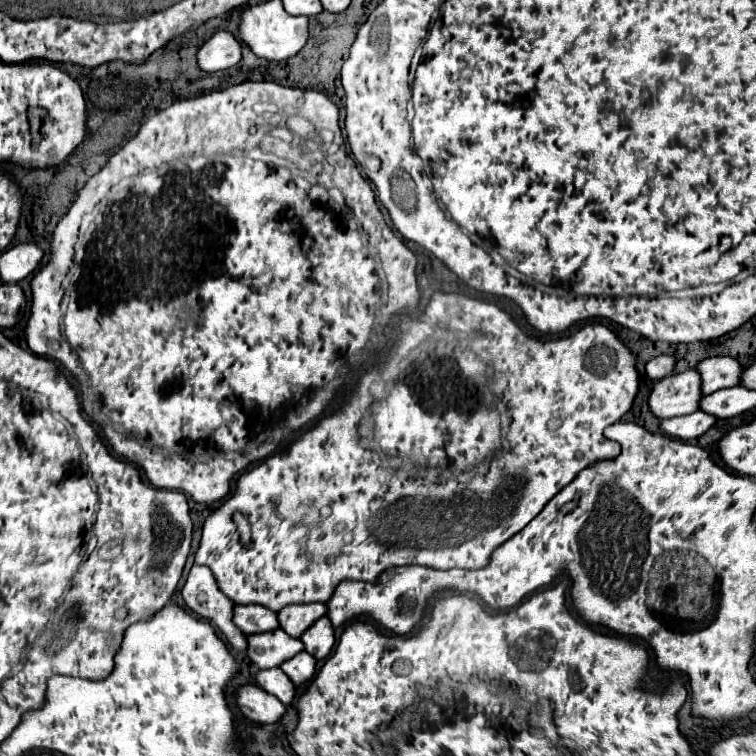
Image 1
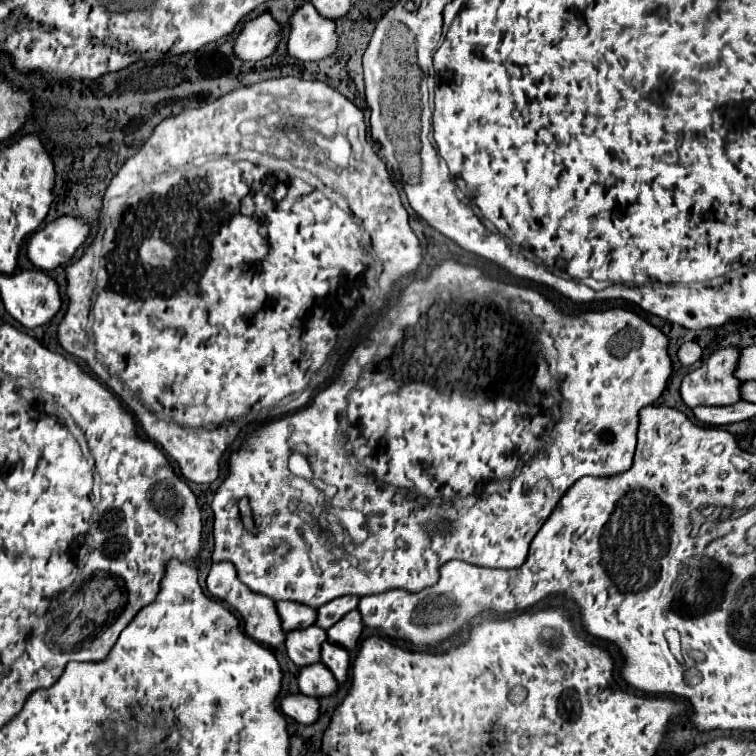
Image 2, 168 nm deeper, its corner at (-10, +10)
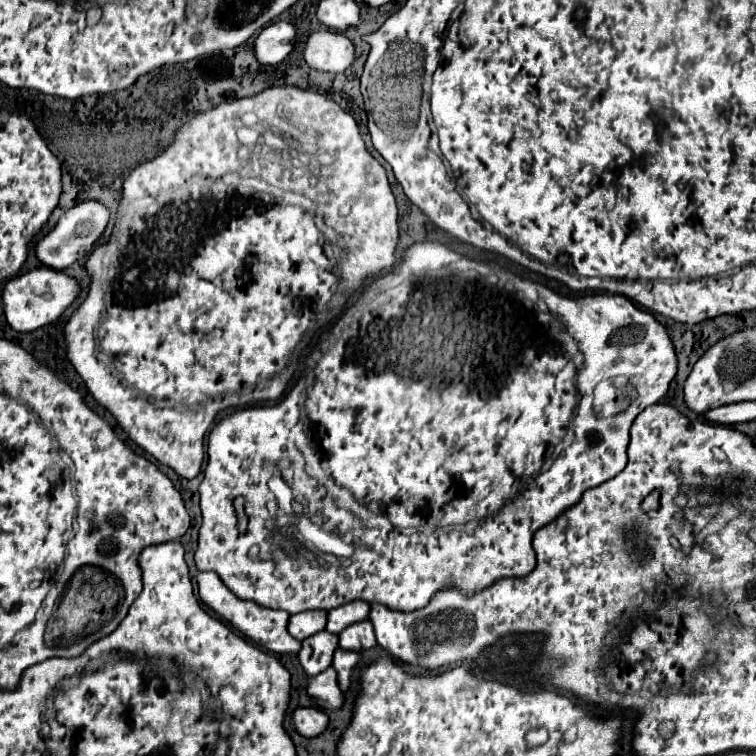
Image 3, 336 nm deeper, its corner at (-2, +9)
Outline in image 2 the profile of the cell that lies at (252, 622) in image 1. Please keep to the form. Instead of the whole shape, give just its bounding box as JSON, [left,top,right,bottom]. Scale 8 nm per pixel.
[276,602,318,630]

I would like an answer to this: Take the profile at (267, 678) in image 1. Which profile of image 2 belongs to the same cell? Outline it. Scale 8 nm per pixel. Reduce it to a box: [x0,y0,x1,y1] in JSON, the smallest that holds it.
[298,664,338,698]

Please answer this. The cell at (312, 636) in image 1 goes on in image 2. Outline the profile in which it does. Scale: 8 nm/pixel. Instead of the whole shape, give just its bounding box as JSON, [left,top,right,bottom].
[328,610,364,650]

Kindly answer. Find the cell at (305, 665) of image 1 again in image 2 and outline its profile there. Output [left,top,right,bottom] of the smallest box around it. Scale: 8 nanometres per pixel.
[322,642,350,684]

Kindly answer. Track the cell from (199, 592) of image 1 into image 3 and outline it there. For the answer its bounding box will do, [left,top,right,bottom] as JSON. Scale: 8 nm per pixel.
[198,571,300,653]

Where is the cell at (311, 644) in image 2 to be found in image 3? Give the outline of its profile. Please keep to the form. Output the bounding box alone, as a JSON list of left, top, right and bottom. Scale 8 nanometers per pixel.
[298,631,338,675]

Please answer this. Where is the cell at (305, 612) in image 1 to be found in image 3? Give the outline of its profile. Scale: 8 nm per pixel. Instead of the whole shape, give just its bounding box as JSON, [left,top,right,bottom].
[326,601,370,633]

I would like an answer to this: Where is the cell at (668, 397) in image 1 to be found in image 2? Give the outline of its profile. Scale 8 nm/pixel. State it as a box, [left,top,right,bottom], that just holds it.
[680,346,742,406]

